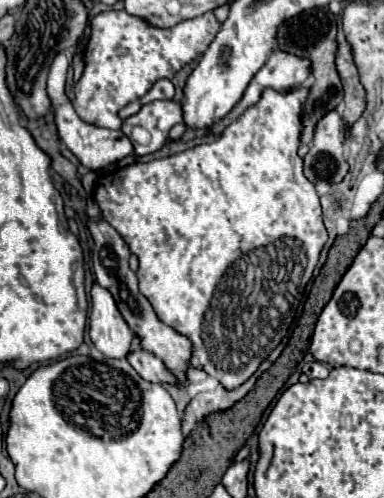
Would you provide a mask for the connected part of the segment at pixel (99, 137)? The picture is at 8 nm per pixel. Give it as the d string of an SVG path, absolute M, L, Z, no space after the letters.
M60 53L52 67L50 67L50 73L48 73L48 95L52 99L52 105L54 105L54 117L56 117L56 127L58 127L58 135L62 139L62 143L78 157L78 161L96 171L96 169L102 169L110 163L116 163L128 155L134 153L134 145L132 141L122 133L122 131L114 131L114 129L102 129L102 127L96 127L96 125L90 125L86 121L82 121L72 103L68 101L66 93L64 93L64 83L66 83L66 73L68 73L68 67L70 67L70 61L64 53Z

